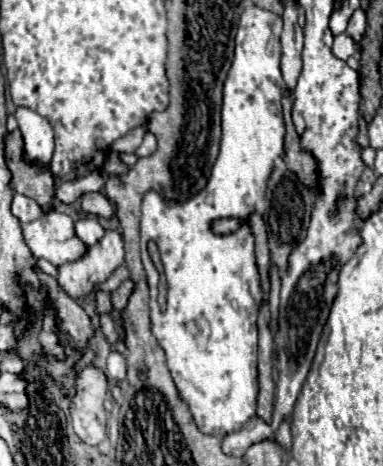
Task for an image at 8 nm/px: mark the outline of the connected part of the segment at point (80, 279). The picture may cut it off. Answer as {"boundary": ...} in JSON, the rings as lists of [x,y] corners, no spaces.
{"boundary":[[[106,232],[90,250],[76,262],[58,266],[58,288],[70,298],[84,300],[96,292],[96,286],[104,282],[124,262],[124,244],[118,232]]]}

